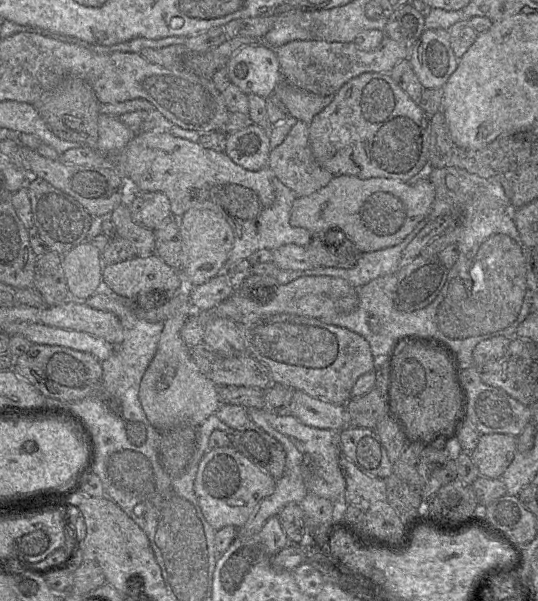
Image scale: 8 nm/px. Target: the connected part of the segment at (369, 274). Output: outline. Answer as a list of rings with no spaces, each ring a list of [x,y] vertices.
[[[435,190],[435,199],[430,208],[430,212],[400,244],[363,253],[360,255],[356,265],[349,269],[314,267],[308,270],[279,270],[275,276],[276,282],[279,285],[284,285],[305,276],[330,276],[344,279],[353,287],[358,288],[378,277],[396,272],[402,265],[402,253],[405,248],[418,235],[417,233],[430,222],[429,217],[435,208],[436,198],[437,193]]]

